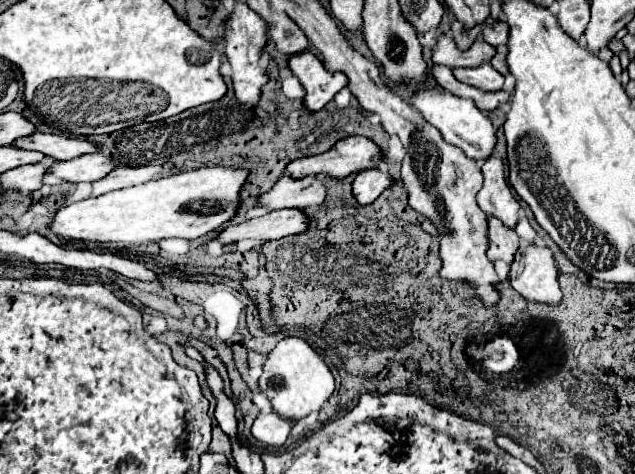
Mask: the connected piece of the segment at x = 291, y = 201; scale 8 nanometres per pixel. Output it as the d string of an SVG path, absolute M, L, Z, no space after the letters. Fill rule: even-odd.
M281 175L269 193L259 195L259 207L307 209L307 207L321 205L325 201L325 195L327 189L315 175L305 175L299 179Z

